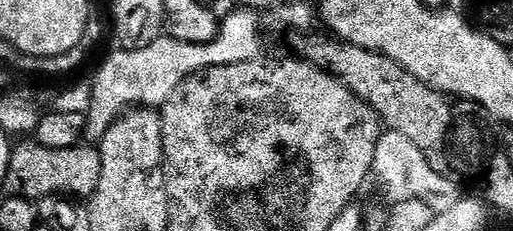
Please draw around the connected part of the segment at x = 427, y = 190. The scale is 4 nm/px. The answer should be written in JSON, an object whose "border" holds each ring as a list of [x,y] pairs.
{"border":[[[392,130],[386,131],[379,138],[373,159],[372,175],[375,180],[377,176],[382,190],[390,196],[389,200],[392,203],[419,199],[420,202],[431,206],[431,210],[435,214],[455,208],[456,203],[463,198],[462,193],[455,186],[455,182],[447,182],[447,178],[443,178],[443,174],[435,174],[435,170],[431,170],[427,158],[423,158],[423,154],[419,154],[419,146],[415,146],[415,142],[407,142],[407,138],[403,138],[403,134]]]}

